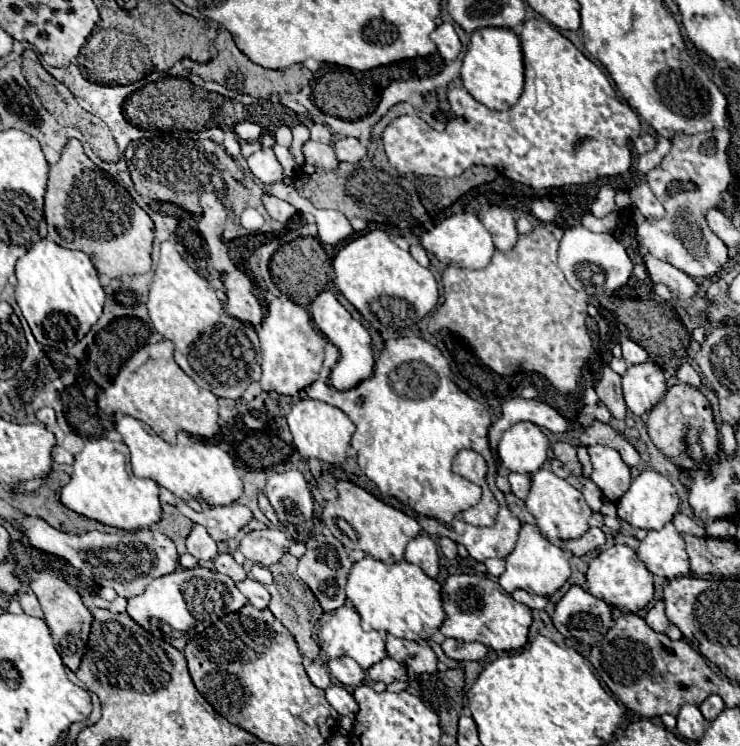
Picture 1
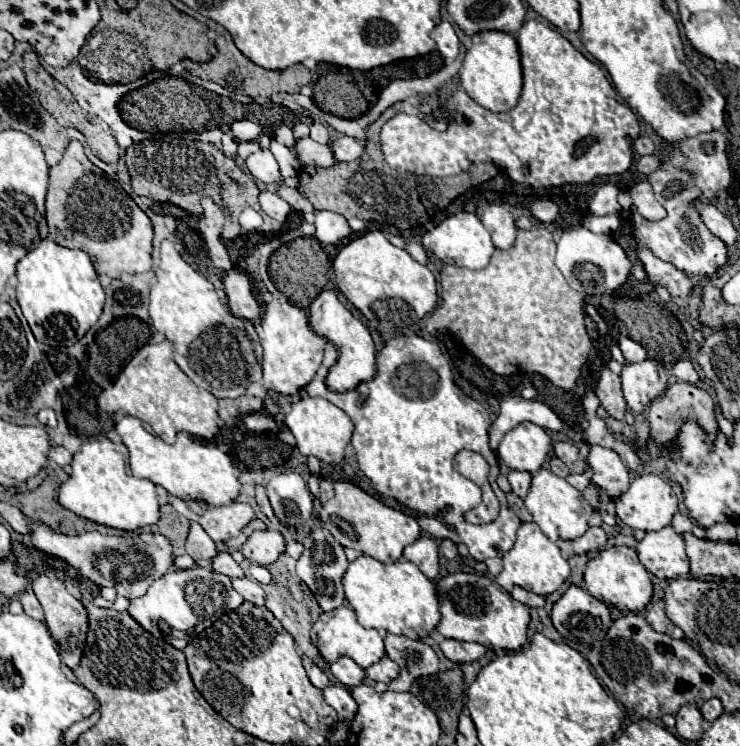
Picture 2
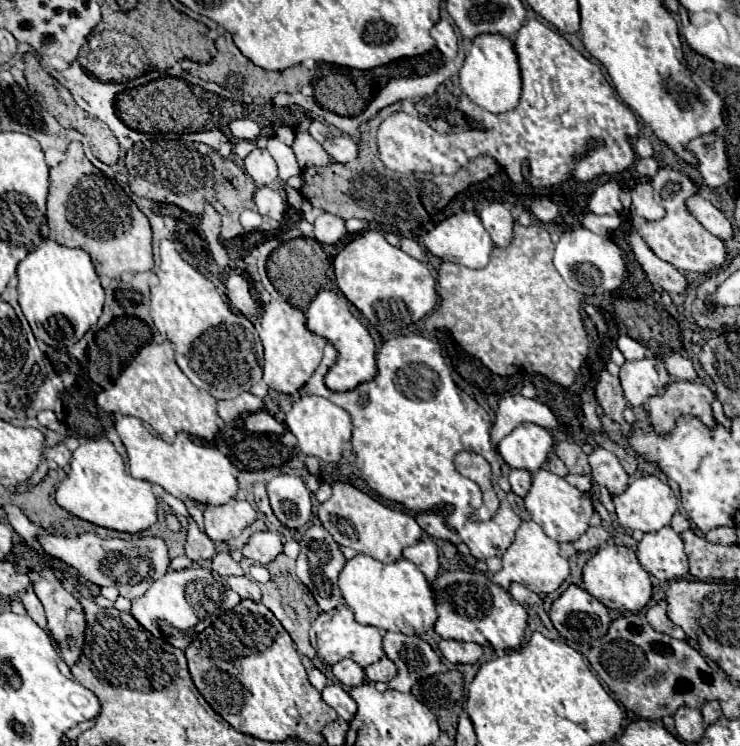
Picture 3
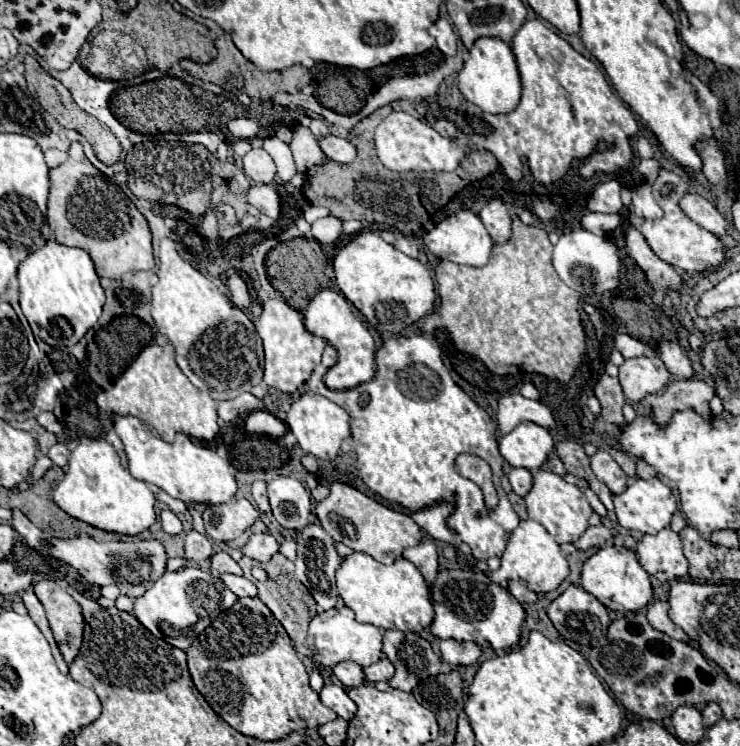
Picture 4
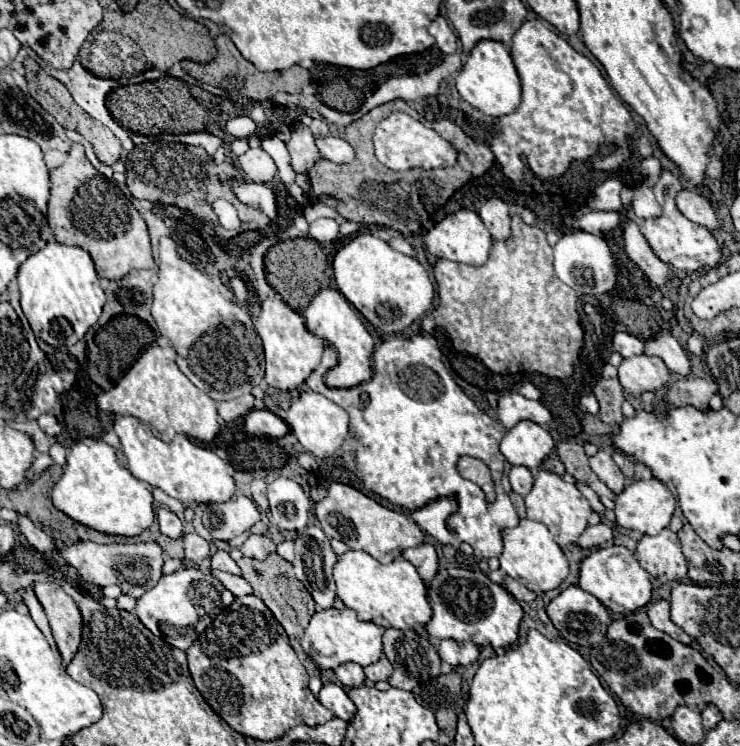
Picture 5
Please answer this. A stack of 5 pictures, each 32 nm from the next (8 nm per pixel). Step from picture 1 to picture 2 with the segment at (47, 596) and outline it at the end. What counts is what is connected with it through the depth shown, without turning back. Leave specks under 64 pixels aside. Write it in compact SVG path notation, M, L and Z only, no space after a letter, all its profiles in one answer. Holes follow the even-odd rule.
M40 574L34 582L32 582L32 590L38 596L44 612L46 612L46 626L52 634L52 638L56 640L58 648L60 648L60 658L68 668L76 668L82 656L82 648L84 648L84 640L86 640L86 630L88 630L88 614L86 608L82 606L82 602L72 596L64 582L60 582L58 578L48 578L46 574Z

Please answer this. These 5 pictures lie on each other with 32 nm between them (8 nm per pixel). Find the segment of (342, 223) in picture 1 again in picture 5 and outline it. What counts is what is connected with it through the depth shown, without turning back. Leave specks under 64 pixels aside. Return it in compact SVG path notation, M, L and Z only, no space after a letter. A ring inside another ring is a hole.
M320 218L310 224L308 236L318 240L318 242L332 242L338 236L338 222L332 218Z

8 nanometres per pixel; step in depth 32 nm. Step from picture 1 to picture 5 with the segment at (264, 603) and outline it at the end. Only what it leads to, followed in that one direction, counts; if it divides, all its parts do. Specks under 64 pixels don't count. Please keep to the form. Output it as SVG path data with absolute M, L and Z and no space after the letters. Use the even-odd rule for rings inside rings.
M210 570L210 574L222 582L224 588L228 588L236 598L240 596L246 596L246 594L252 594L252 588L250 584L242 578L242 576L232 576L232 574L226 574L226 572L220 572L220 570Z

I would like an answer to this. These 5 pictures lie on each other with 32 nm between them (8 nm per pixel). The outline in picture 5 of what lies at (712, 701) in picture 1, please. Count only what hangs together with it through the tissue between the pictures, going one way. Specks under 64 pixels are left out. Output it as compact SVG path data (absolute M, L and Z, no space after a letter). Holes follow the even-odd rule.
M708 706L702 712L702 726L704 726L704 730L712 730L720 720L722 720L722 716L720 716L720 710L716 706Z

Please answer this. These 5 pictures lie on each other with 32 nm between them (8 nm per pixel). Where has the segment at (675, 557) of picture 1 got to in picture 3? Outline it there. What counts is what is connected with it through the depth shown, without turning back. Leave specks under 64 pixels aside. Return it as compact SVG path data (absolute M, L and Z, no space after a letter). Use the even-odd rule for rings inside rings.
M670 526L654 534L644 534L644 538L638 542L636 556L644 570L662 582L688 576L684 544Z

